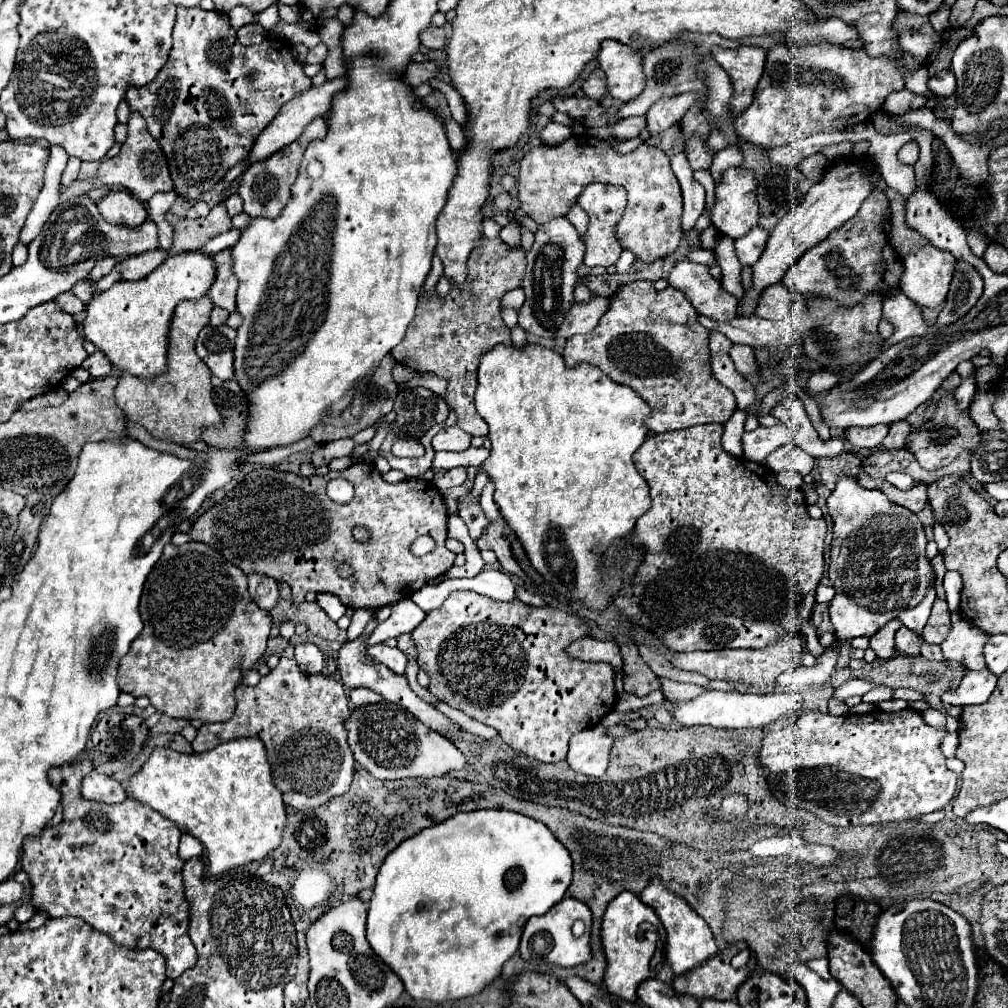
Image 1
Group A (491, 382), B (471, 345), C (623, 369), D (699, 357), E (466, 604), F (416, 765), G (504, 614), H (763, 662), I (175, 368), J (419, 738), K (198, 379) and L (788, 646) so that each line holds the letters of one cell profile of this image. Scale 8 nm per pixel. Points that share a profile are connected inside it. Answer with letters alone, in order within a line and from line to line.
A
B
C D
E G
F J
H L
I K

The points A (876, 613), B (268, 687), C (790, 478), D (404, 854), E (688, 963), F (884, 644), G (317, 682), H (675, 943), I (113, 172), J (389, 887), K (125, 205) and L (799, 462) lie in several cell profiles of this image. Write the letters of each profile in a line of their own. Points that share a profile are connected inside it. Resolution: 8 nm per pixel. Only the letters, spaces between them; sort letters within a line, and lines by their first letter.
A
B G
C
D J
E H
F
I
K
L

